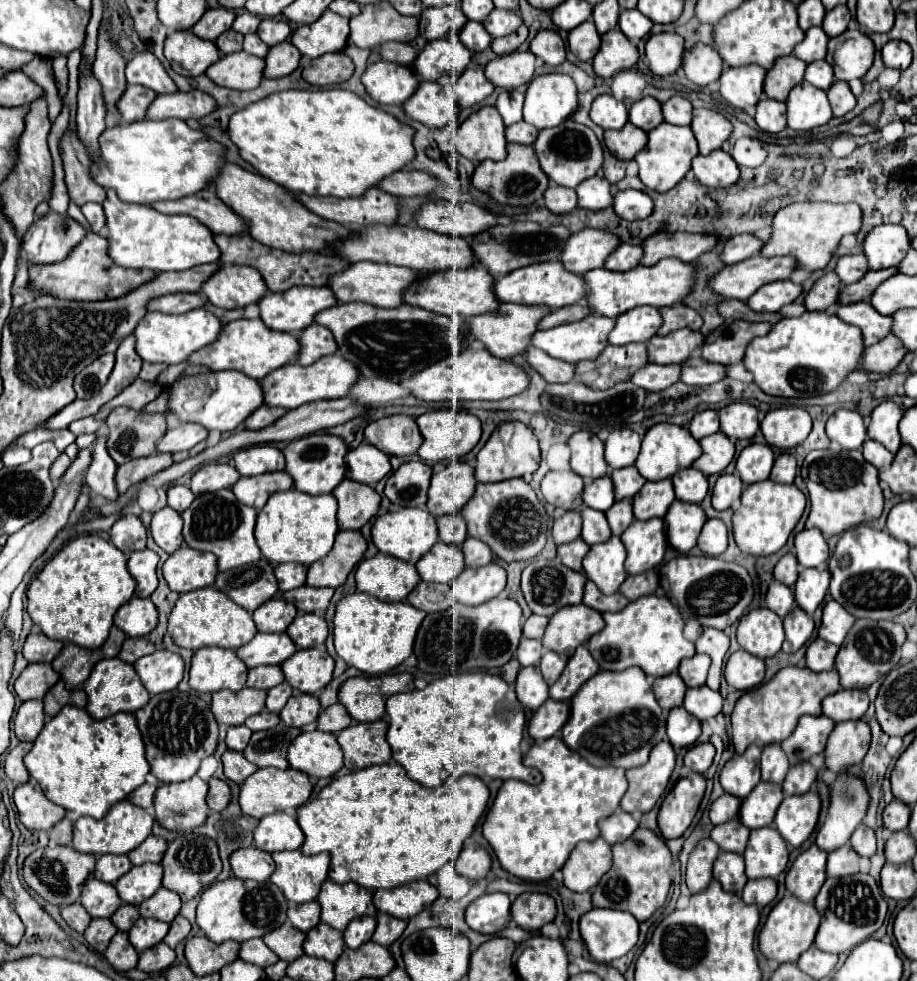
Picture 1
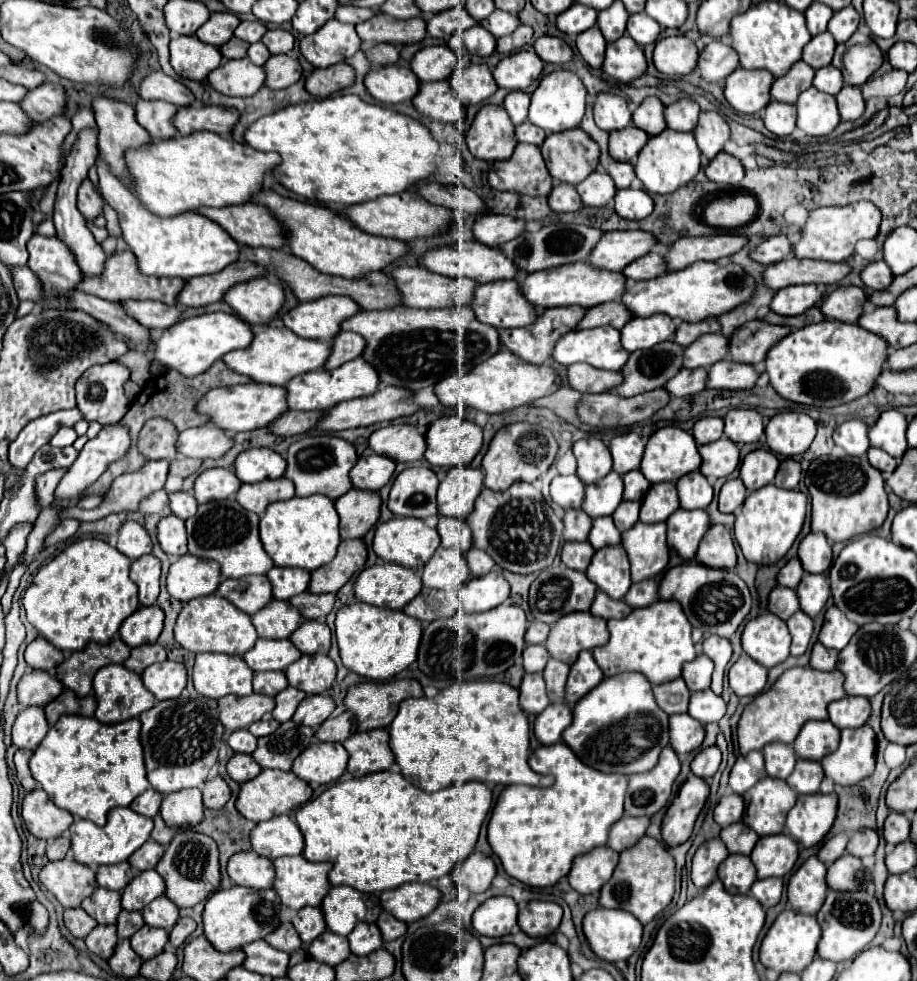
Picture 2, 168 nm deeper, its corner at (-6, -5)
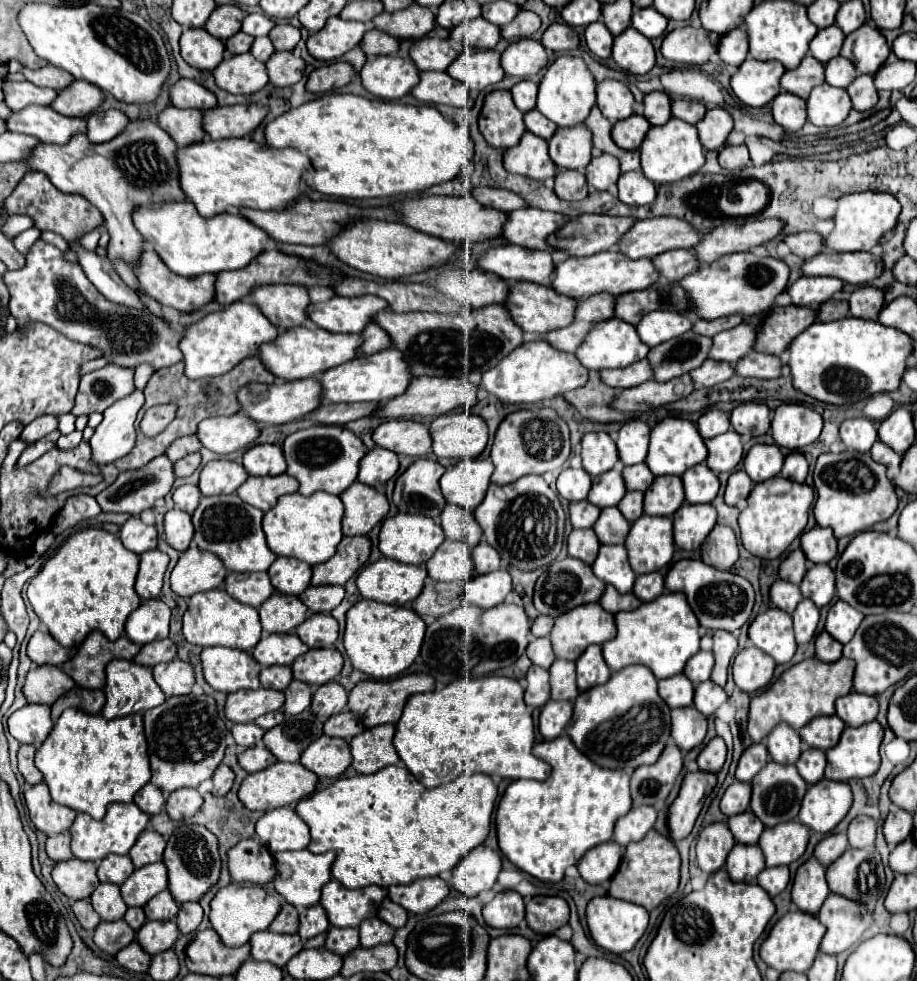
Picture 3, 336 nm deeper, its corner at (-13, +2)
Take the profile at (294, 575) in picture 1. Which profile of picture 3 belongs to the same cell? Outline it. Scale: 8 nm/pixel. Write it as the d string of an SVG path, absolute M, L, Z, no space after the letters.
M277 558L267 570L271 584L281 594L299 596L311 582L311 566L297 558Z

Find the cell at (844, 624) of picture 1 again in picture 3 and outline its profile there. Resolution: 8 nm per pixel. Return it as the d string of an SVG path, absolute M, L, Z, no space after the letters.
M837 600L837 602L831 606L829 614L827 614L825 630L827 630L837 642L847 644L847 642L853 638L855 630L859 628L861 620L863 620L863 614L861 614L859 610L855 610L853 606L849 606L849 604L843 602L843 600Z

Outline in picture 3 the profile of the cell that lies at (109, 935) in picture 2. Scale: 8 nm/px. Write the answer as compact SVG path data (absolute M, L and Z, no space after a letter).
M123 920L101 922L95 928L93 940L95 940L99 950L115 956L121 948L125 948L127 944L131 944L135 940L135 930L127 922L123 922Z

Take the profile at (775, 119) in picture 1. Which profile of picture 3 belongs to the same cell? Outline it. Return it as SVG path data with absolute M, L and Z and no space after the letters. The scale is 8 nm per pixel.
M781 92L773 100L773 118L779 126L785 128L785 132L797 132L807 120L805 100L789 92Z

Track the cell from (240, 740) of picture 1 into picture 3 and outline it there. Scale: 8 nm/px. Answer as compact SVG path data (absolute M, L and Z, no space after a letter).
M249 722L249 724L233 724L231 736L235 738L237 746L241 746L241 748L251 748L251 746L261 744L263 730L261 730L257 724L253 724L253 722Z

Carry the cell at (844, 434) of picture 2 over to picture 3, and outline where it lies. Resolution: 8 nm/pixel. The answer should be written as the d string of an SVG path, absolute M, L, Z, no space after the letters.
M857 416L841 424L839 436L847 448L857 450L857 452L869 452L877 440L877 430L869 418Z

